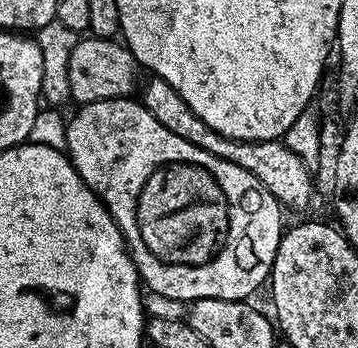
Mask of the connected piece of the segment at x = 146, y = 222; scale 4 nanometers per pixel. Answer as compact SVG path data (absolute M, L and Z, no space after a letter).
M133 98L120 100L104 100L103 102L91 102L82 104L76 109L77 113L68 117L65 126L65 146L69 160L75 166L77 173L87 182L89 189L105 204L105 208L111 214L113 221L119 226L121 237L125 240L125 247L129 250L129 256L135 262L140 283L149 292L163 294L163 298L192 302L203 298L215 298L216 300L245 300L260 286L270 279L275 262L275 254L279 250L279 242L283 235L281 228L281 212L283 206L272 194L255 178L255 174L247 174L243 166L235 166L235 162L227 162L227 158L219 158L207 150L199 150L199 146L191 146L187 138L178 138L171 134L167 126L163 126L146 110L144 104Z

